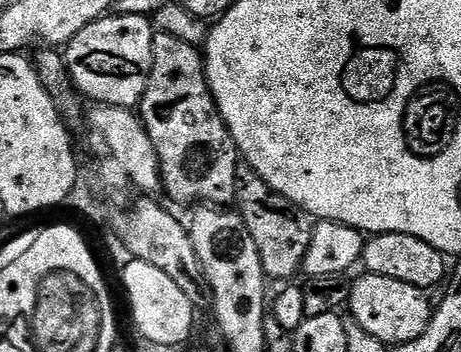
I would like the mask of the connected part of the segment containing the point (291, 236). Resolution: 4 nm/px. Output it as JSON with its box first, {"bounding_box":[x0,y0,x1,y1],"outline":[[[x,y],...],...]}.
{"bounding_box":[234,173,316,280],"outline":[[[239,173],[236,177],[234,199],[236,210],[242,216],[248,233],[252,233],[252,241],[256,241],[256,249],[260,249],[260,261],[264,265],[267,280],[293,280],[290,278],[302,271],[308,245],[312,245],[316,222],[314,216],[297,207],[295,203],[288,202],[282,195],[274,194],[270,186],[253,173]]]}

